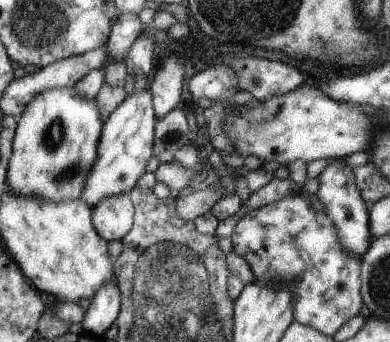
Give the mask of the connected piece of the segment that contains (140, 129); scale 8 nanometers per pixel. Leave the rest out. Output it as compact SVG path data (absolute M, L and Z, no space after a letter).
M149 86L126 96L111 115L104 118L104 129L100 137L99 157L89 176L87 188L80 195L89 207L99 205L105 197L120 193L131 193L138 179L146 172L150 158L155 156L155 131L158 118Z

